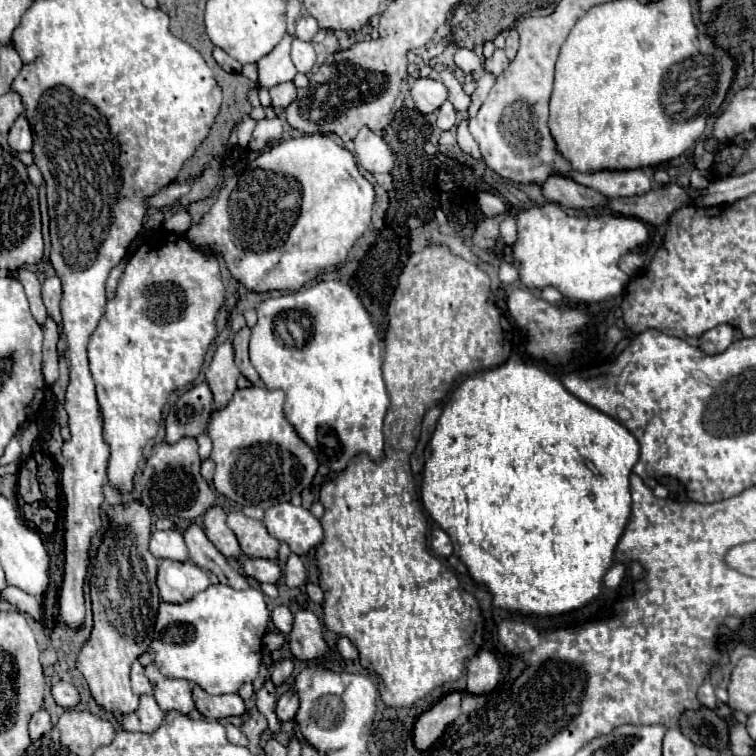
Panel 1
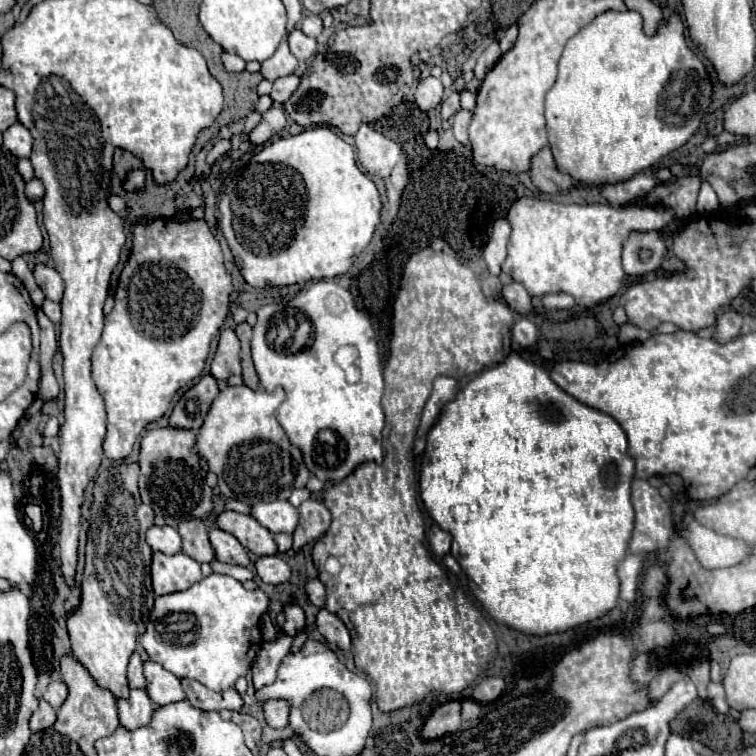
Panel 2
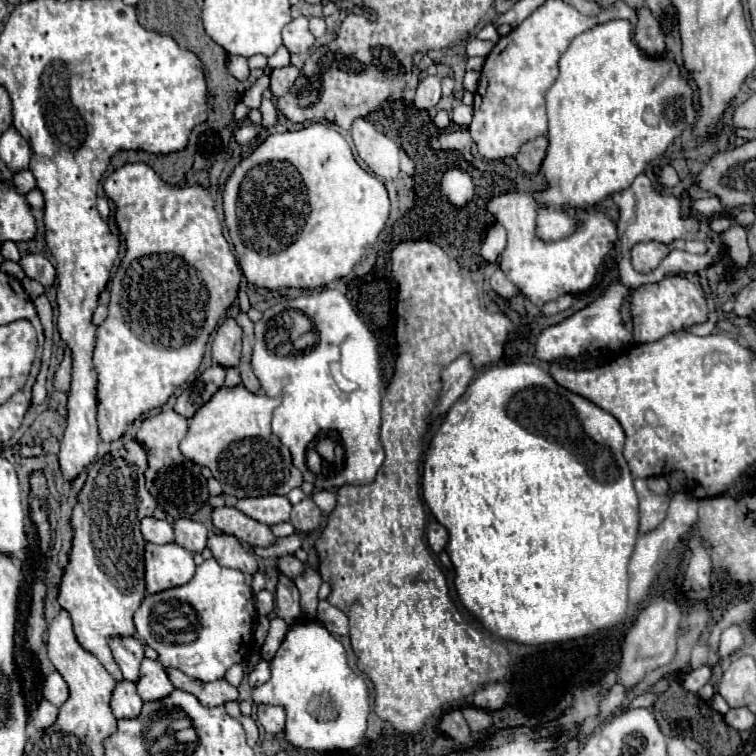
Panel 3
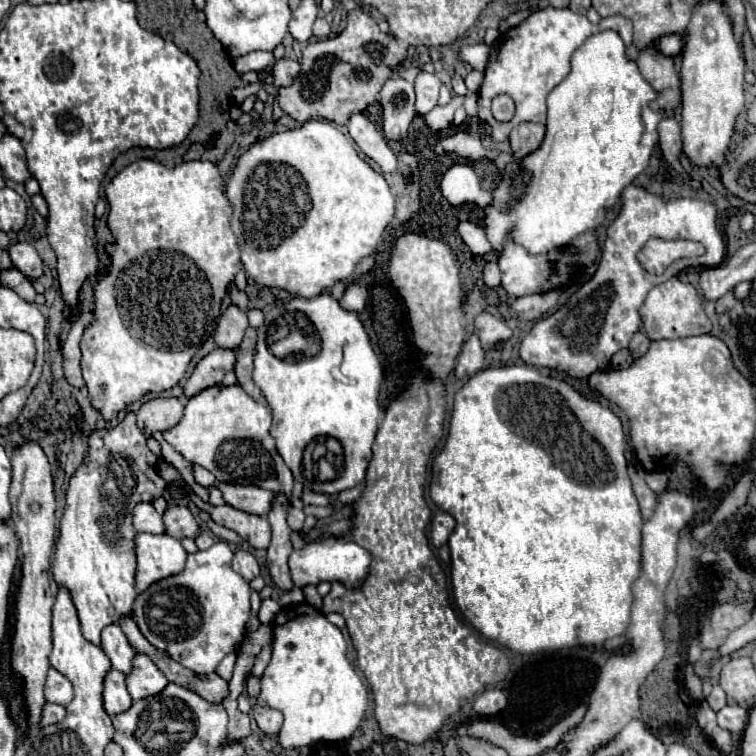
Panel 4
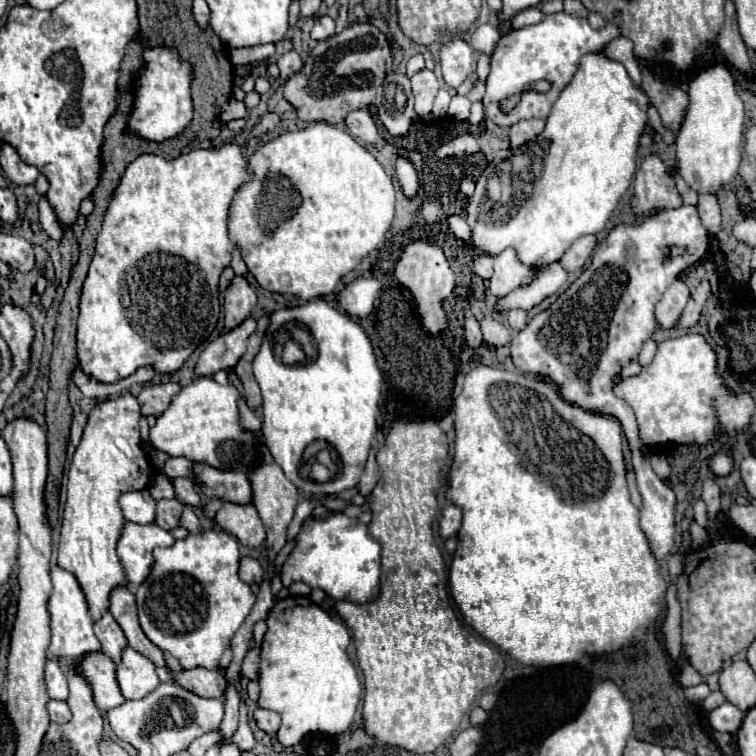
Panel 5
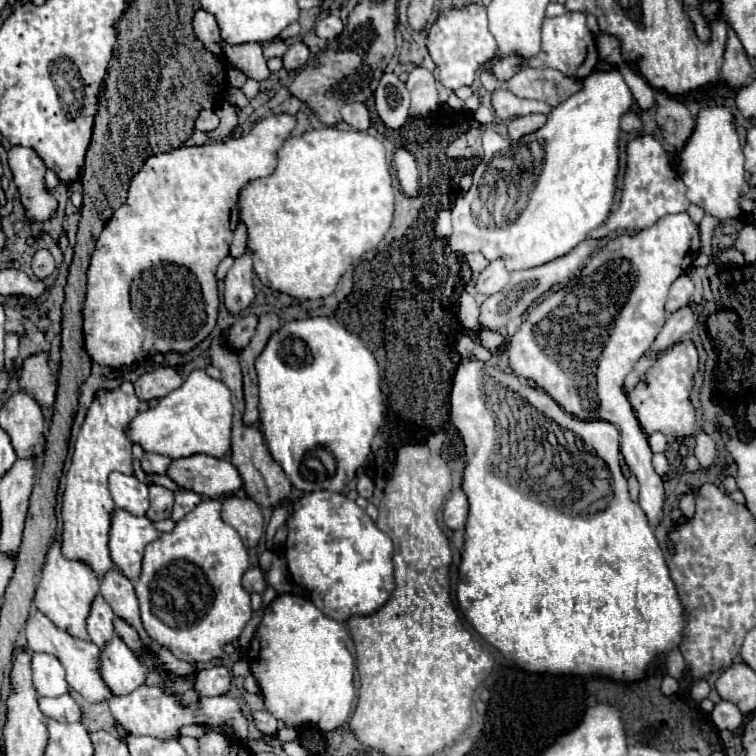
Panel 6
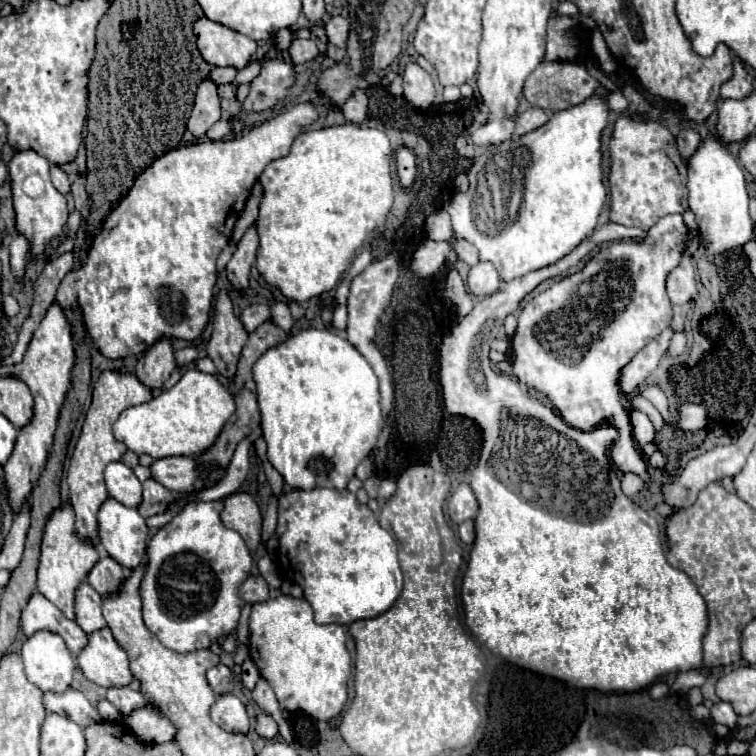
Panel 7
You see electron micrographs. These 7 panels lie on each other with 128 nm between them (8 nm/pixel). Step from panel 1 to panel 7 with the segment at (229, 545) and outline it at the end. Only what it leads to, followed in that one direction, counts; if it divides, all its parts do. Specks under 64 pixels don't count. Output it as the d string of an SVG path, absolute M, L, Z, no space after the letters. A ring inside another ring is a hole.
M250 576L242 586L240 586L240 596L248 604L256 602L266 602L268 600L268 584L262 576Z

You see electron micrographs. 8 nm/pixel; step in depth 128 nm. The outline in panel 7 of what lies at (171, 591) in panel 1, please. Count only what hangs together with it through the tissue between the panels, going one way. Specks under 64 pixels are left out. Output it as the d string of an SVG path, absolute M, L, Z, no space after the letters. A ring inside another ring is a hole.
M106 498L98 510L98 538L100 546L126 570L136 568L146 558L146 542L148 542L148 526L136 508L124 506L114 498Z

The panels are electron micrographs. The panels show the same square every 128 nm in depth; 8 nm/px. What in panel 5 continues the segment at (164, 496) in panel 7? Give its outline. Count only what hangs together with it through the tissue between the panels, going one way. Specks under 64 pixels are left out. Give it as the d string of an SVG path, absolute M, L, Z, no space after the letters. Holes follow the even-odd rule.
M176 498L172 500L156 500L156 524L162 526L164 530L172 530L178 526L178 520L180 520L180 514L182 514L182 502L178 502Z

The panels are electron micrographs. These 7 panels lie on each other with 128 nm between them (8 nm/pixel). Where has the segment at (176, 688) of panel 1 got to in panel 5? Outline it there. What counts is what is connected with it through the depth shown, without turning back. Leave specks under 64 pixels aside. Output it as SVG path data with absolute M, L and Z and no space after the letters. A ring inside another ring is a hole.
M126 646L122 650L122 660L116 664L116 680L126 700L144 698L152 688L160 684L156 676L156 666L140 652Z

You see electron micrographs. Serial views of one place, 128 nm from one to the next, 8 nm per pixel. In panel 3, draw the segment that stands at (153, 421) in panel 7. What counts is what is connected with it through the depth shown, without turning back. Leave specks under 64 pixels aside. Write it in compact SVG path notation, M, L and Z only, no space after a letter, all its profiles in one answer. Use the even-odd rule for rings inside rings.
M242 384L234 388L222 386L196 414L188 420L188 432L180 442L180 452L198 466L208 466L212 476L222 484L224 494L234 498L248 496L286 496L302 484L300 470L294 468L288 448L270 430L270 420L280 398L252 394Z

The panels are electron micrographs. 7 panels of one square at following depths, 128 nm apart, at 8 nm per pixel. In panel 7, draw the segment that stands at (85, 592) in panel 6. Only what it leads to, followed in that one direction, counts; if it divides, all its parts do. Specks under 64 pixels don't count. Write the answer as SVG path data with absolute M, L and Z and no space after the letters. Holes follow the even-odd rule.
M70 504L60 506L48 516L46 528L44 528L44 538L42 538L42 556L40 556L40 568L38 568L38 592L48 596L70 620L74 618L72 612L72 600L76 592L76 584L80 580L86 580L92 564L96 564L100 552L94 544L88 540L80 538L74 528L74 510Z

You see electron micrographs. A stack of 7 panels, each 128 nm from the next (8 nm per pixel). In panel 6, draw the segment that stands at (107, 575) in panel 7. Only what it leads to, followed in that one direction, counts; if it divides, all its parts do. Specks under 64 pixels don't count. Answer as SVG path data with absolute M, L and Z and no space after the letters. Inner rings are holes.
M112 568L112 570L108 570L102 576L100 594L110 604L114 614L124 618L124 620L128 620L128 624L132 624L140 632L142 642L146 646L150 646L152 640L150 640L150 636L142 628L140 614L138 614L138 600L136 600L136 594L134 594L134 586L132 586L132 582L118 568Z

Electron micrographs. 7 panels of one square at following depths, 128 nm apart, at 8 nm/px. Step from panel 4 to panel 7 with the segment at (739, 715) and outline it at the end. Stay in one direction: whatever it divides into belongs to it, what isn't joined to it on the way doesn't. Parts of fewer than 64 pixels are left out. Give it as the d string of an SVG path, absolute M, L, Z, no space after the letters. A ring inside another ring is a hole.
M716 702L716 704L710 708L710 714L712 714L712 720L718 722L718 724L726 724L726 726L730 726L730 728L736 726L738 716L736 716L734 708L732 708L728 702Z

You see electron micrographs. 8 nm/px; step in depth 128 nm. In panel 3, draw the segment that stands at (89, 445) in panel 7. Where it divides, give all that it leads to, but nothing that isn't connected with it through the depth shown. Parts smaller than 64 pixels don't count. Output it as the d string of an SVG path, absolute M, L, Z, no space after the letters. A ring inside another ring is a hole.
M136 440L126 442L120 450L114 450L106 454L102 460L96 460L88 466L88 478L78 492L76 504L72 508L70 524L74 530L72 548L68 554L68 564L62 572L60 584L58 584L58 602L62 608L70 612L70 618L74 622L76 638L80 640L82 648L88 648L102 664L108 668L114 680L122 680L120 668L116 668L112 650L108 648L110 636L134 636L136 628L132 622L134 612L140 608L144 600L144 538L140 536L140 520L144 516L150 516L158 502L152 498L152 494L146 488L144 472L148 470L148 458L142 444Z

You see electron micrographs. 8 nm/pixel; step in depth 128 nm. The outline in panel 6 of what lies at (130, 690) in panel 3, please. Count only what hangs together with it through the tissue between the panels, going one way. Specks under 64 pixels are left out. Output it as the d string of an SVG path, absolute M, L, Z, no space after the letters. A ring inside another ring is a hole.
M40 610L30 612L24 634L26 634L26 646L32 652L52 652L54 656L58 656L58 660L64 664L66 680L68 680L70 688L74 688L86 702L102 702L112 696L112 692L108 692L108 686L104 684L104 680L100 680L100 648L96 644L92 644L88 640L74 638L68 632L60 630Z

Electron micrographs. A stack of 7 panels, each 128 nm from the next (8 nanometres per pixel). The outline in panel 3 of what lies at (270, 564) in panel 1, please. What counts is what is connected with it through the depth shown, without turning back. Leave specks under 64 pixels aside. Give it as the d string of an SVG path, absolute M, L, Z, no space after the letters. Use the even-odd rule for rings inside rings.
M284 556L284 558L278 558L276 560L276 568L280 572L284 572L288 578L294 580L294 578L298 578L304 572L306 564L302 560L298 560L296 556Z

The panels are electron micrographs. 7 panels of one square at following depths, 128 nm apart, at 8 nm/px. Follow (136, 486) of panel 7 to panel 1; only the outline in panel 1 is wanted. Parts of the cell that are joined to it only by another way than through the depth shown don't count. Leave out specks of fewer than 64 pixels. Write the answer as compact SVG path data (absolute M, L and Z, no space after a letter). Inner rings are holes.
M156 530L150 536L150 552L156 558L170 558L178 562L188 560L188 548L178 530Z

